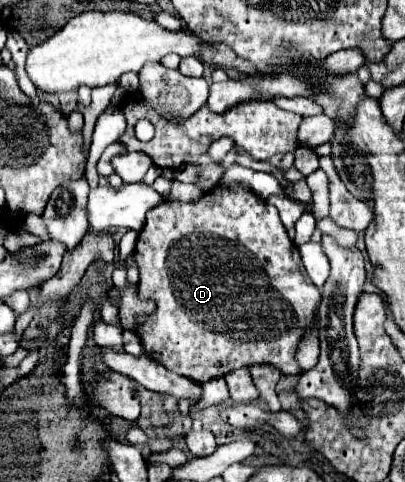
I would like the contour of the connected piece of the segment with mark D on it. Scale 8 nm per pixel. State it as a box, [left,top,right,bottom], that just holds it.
[133,184,321,384]

